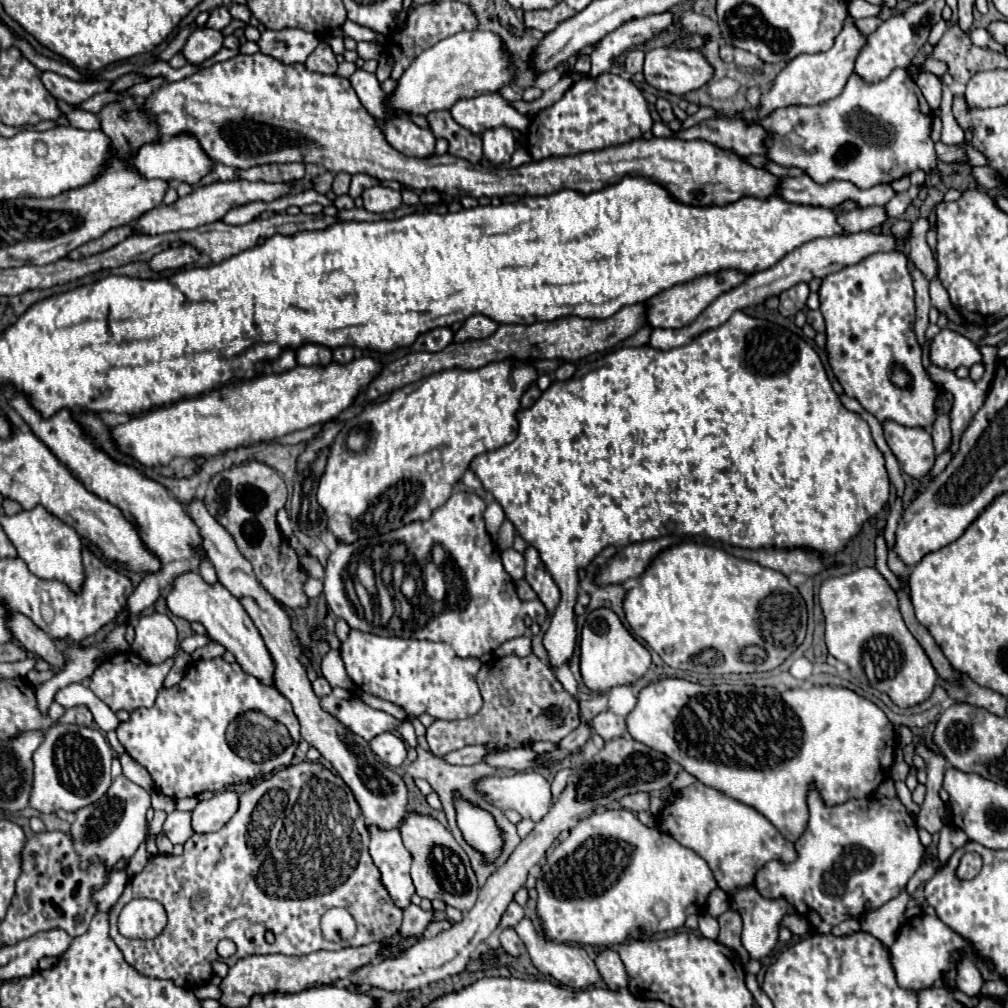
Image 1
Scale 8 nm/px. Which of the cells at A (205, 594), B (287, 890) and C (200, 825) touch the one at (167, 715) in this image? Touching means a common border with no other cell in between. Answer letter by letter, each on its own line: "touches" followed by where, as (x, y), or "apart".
A: touches (253, 676)
B: touches (270, 775)
C: touches (223, 790)

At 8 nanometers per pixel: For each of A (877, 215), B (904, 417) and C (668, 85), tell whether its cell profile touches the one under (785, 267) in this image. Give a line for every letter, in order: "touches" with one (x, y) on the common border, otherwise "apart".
A: touches (857, 232)
B: touches (858, 261)
C: apart

